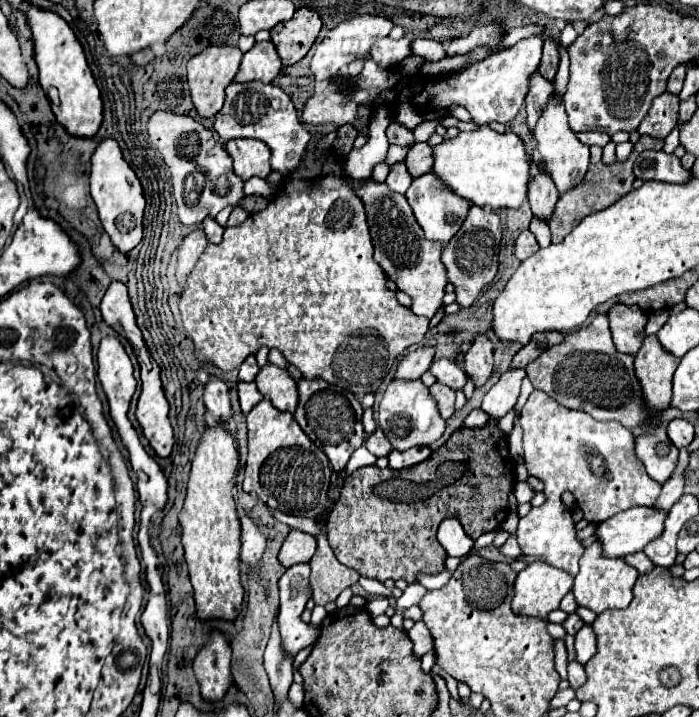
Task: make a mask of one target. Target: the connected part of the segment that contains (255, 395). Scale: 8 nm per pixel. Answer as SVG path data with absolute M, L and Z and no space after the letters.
M239 383L237 389L239 389L241 411L243 411L243 415L247 415L253 409L253 405L257 405L263 399L263 395L259 393L259 389L257 389L255 383Z

